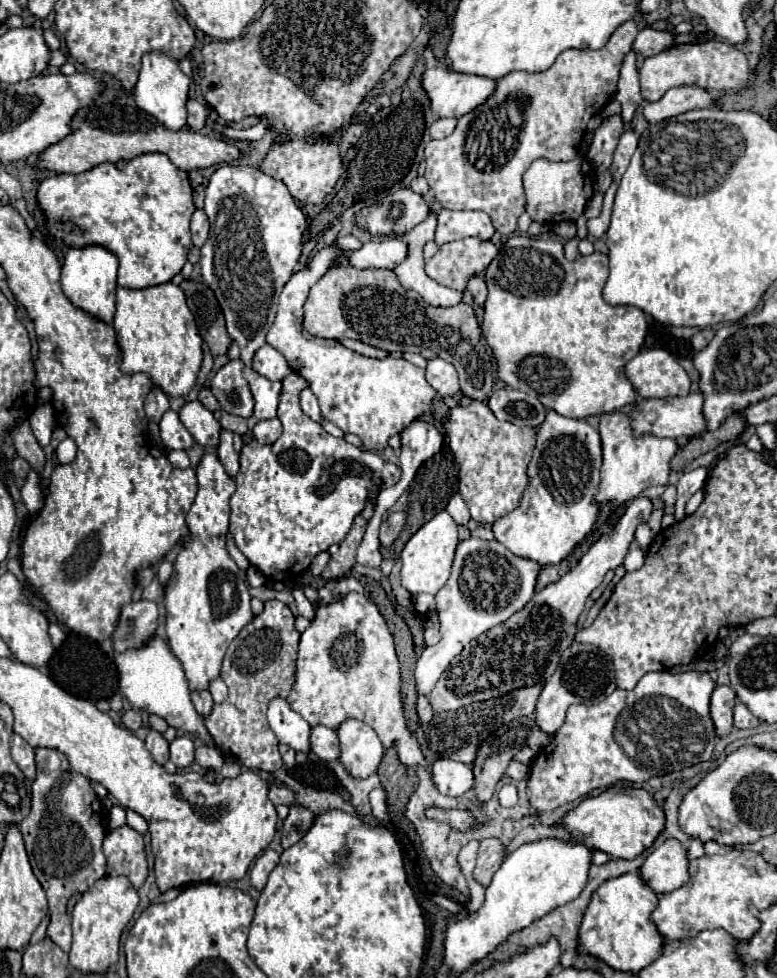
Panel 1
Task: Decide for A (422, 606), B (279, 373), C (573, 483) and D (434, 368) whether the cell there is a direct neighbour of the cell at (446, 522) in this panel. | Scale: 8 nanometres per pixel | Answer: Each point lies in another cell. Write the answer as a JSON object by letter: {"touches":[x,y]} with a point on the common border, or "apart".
{"A":{"touches":[424,592]},"B":"apart","C":"apart","D":"apart"}

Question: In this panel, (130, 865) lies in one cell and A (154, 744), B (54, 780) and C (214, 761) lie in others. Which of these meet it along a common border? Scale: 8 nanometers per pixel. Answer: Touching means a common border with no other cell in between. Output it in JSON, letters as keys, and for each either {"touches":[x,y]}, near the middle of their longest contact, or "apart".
{"A":"apart","B":{"touches":[104,853]},"C":"apart"}

